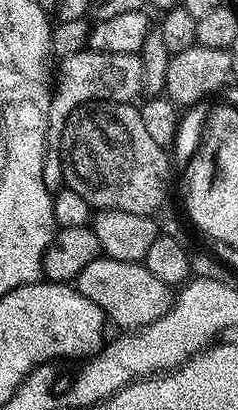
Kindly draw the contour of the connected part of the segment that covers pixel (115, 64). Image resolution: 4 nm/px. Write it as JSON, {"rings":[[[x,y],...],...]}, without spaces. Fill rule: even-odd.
{"rings":[[[89,48],[61,59],[56,66],[56,77],[52,82],[48,132],[46,133],[46,159],[44,160],[44,184],[50,191],[63,189],[62,181],[62,133],[66,118],[73,110],[87,106],[90,102],[129,102],[139,97],[142,84],[142,60],[138,54],[113,54],[96,52]]]}

